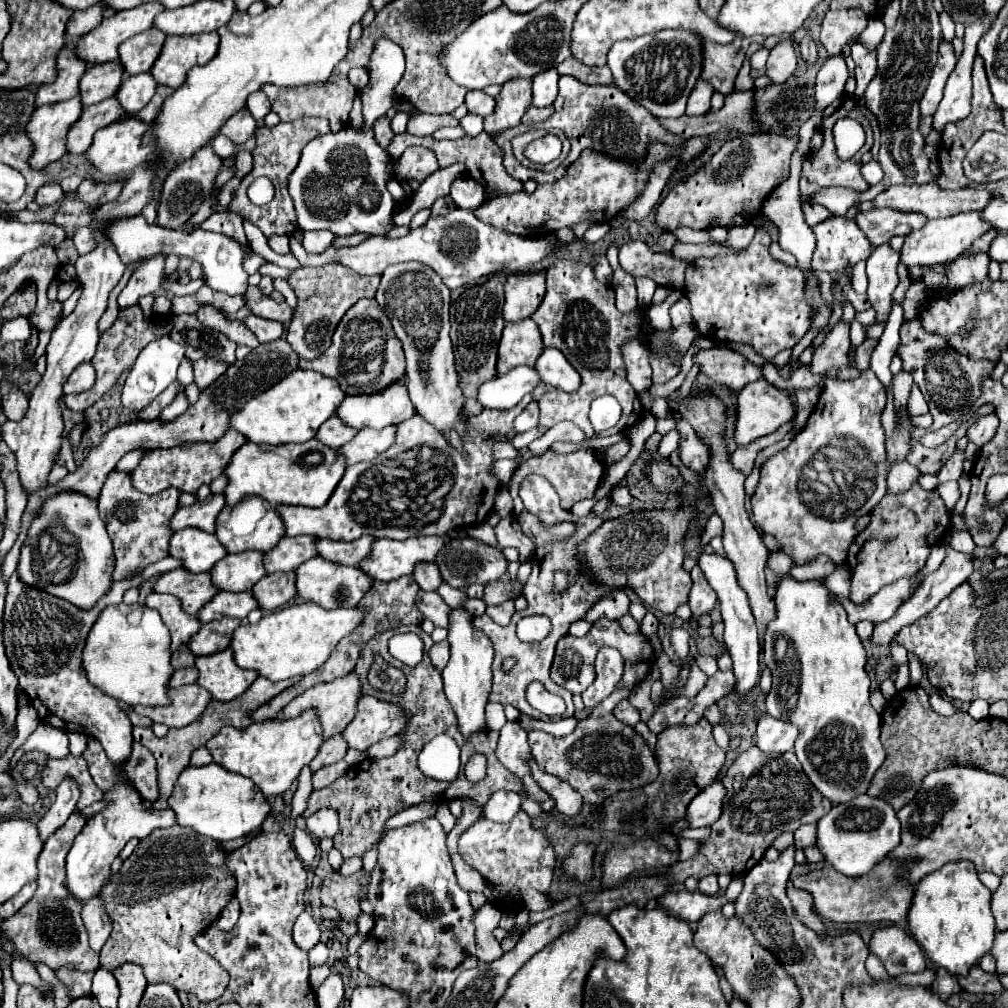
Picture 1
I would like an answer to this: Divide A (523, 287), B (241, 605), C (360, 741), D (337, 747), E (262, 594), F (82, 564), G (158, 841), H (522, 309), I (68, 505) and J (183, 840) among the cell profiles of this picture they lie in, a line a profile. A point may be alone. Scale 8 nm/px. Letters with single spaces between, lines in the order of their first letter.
A H
B
C
D
E
F I
G J

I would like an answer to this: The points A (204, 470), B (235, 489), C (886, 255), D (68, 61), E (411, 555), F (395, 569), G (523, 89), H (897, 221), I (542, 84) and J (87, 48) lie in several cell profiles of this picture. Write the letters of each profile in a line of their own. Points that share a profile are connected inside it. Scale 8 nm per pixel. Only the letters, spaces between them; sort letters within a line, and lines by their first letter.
A
B
C
D
E F
G
H
I
J

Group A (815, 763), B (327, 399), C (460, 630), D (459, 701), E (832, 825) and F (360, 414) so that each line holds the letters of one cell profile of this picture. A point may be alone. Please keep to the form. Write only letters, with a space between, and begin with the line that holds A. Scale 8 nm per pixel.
A
B
C D
E
F

